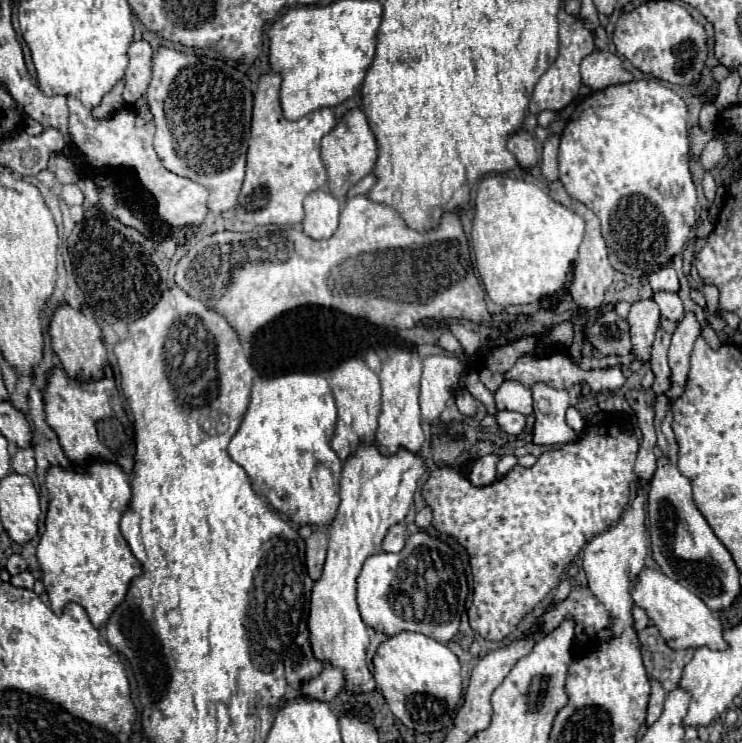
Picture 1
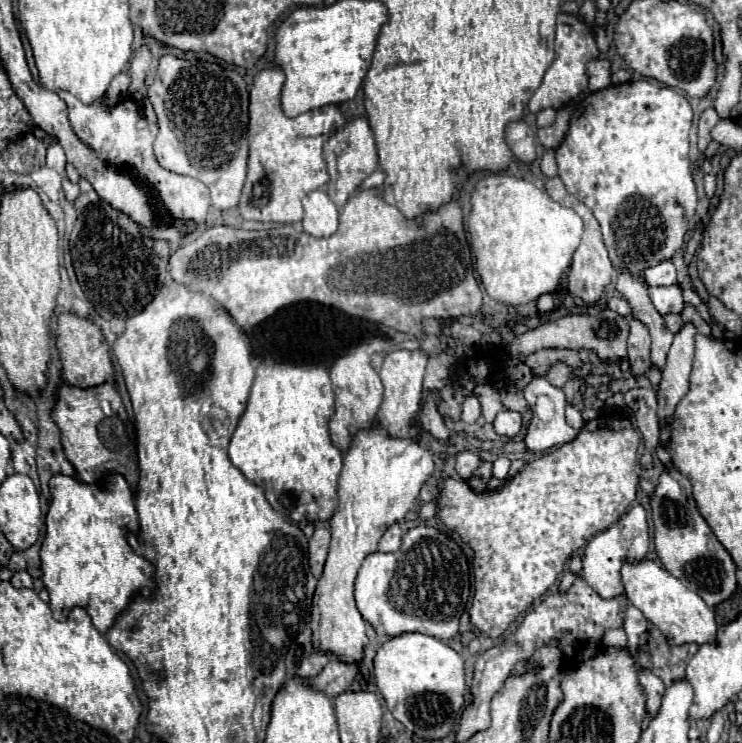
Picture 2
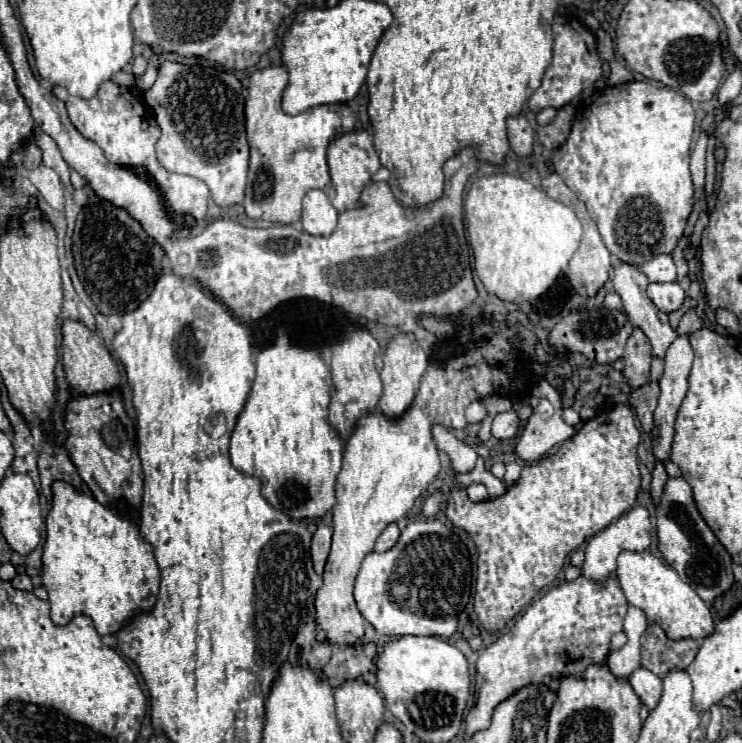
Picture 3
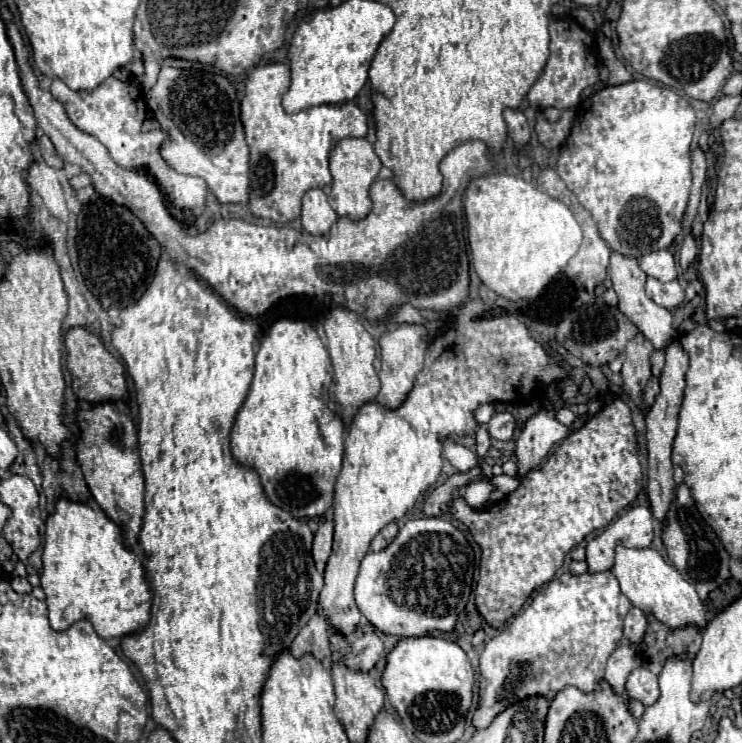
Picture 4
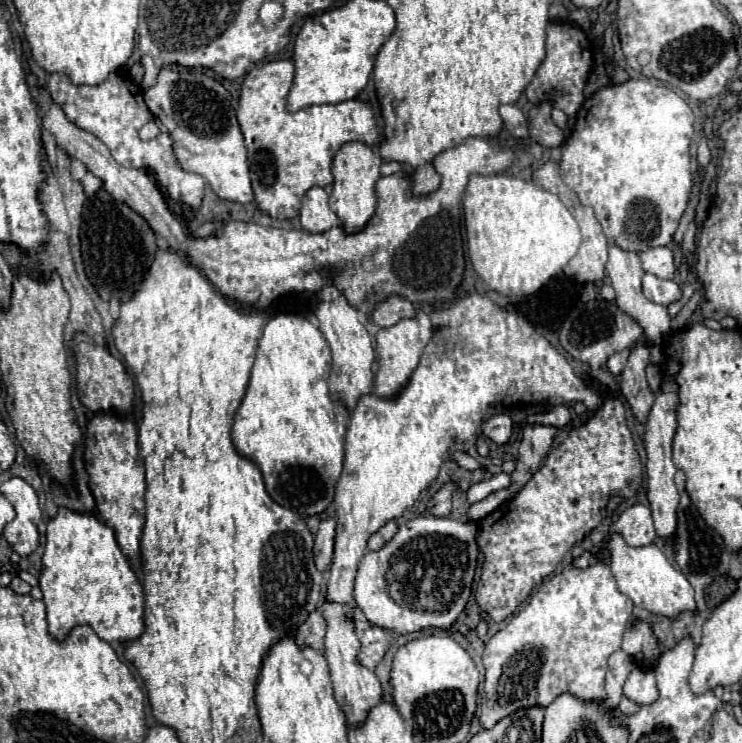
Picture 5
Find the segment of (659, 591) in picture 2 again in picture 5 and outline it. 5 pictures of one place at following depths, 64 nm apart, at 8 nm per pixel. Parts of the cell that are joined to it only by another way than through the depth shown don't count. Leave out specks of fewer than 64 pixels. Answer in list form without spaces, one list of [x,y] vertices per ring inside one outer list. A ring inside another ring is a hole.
[[[616,532],[610,536],[606,542],[606,550],[610,554],[610,570],[618,582],[618,590],[632,598],[632,602],[638,608],[644,608],[648,612],[660,614],[660,616],[674,616],[682,610],[696,610],[694,602],[694,590],[686,576],[676,570],[664,556],[664,552],[656,546],[642,546],[642,548],[632,548],[624,542],[624,538]]]

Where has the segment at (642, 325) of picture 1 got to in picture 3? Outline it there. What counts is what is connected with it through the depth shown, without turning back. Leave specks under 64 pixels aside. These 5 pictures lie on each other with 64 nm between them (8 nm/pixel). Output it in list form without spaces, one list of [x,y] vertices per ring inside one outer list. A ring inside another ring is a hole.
[[[636,328],[626,342],[624,352],[626,366],[622,370],[630,388],[640,388],[650,380],[650,360],[652,360],[652,346],[646,334],[642,334],[642,330]]]

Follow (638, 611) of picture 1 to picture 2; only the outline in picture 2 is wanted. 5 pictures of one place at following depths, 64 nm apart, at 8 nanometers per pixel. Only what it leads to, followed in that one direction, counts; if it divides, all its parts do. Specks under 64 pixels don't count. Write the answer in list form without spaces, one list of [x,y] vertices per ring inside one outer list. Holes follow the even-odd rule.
[[[628,604],[628,610],[626,610],[626,618],[624,618],[624,632],[628,636],[628,644],[626,644],[626,652],[630,656],[636,658],[636,652],[638,652],[638,636],[648,628],[648,620],[644,618],[644,614],[634,608],[632,604]]]

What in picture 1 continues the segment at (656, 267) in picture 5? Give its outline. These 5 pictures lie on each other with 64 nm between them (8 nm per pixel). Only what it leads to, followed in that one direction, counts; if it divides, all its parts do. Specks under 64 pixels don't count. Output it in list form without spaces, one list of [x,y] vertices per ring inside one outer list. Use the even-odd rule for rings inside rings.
[[[666,264],[658,270],[654,270],[652,274],[648,274],[648,282],[650,282],[652,290],[674,290],[674,292],[678,292],[678,288],[680,288],[678,276],[676,276],[672,264]]]

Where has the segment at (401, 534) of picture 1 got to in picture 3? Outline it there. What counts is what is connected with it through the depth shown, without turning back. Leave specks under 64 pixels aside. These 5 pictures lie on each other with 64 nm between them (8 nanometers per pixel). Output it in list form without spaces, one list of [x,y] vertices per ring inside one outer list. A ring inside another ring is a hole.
[[[390,524],[390,526],[386,526],[386,530],[384,530],[384,532],[378,536],[378,540],[376,540],[374,552],[390,550],[390,546],[394,546],[394,542],[398,540],[398,534],[400,534],[400,530],[398,530],[398,526],[396,526],[396,524]]]

